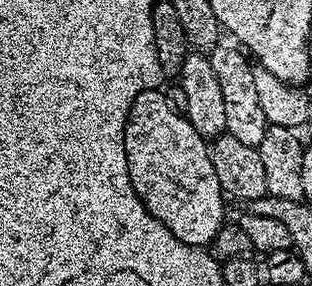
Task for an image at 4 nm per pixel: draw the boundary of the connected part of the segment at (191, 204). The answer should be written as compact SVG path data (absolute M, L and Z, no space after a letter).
M155 88L135 95L129 114L125 116L125 137L133 137L133 157L131 163L127 163L127 167L131 167L129 177L141 173L139 177L145 179L145 195L153 197L148 203L147 199L141 202L148 212L171 213L171 219L175 219L177 211L177 221L185 221L187 225L203 225L205 215L227 215L227 198L221 192L219 175L215 175L215 163L211 163L210 146L206 138L201 137L195 127L191 127L180 108L173 109L172 103L161 92L160 88Z

